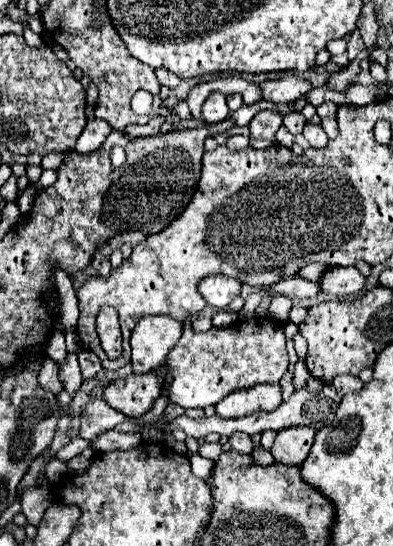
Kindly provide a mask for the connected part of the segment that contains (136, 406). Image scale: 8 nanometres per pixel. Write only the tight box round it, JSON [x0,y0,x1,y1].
[104,373,164,417]

